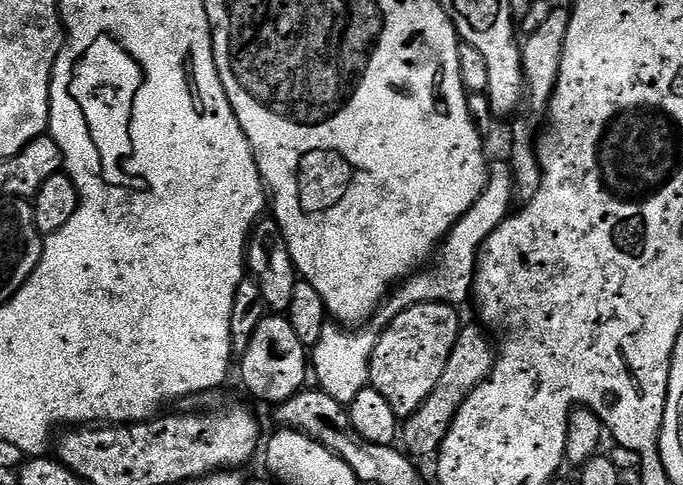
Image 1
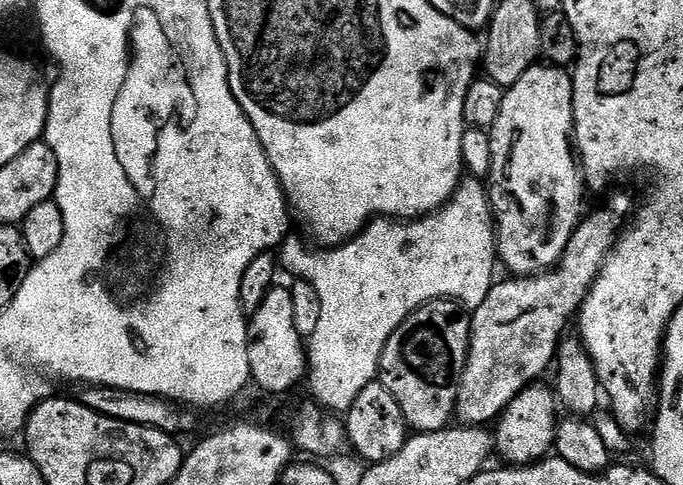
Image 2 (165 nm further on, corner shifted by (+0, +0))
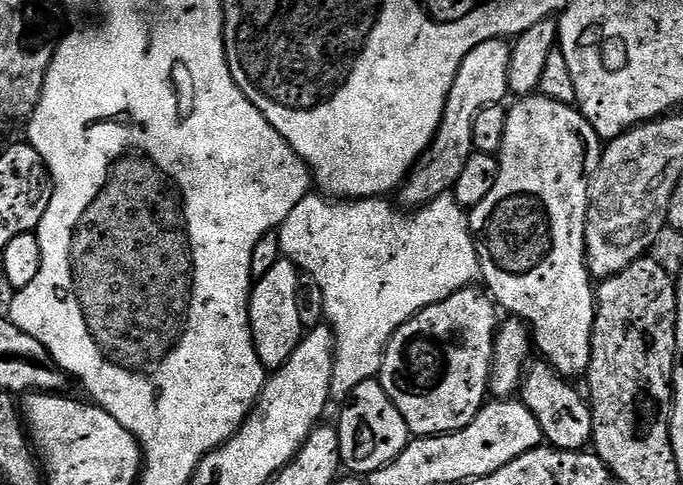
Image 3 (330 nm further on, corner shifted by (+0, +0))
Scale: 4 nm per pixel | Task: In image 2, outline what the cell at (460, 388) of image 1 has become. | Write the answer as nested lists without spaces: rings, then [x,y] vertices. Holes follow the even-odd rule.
[[[622,194],[616,195],[610,202],[612,210],[604,208],[581,219],[574,234],[567,243],[566,250],[559,263],[547,272],[533,276],[509,277],[493,283],[486,302],[471,313],[472,329],[470,330],[470,346],[464,373],[460,379],[460,389],[456,399],[455,419],[464,426],[488,426],[499,417],[504,407],[525,388],[529,387],[544,371],[553,367],[561,347],[560,335],[568,324],[568,319],[575,317],[580,311],[585,297],[588,296],[593,282],[600,273],[609,254],[615,249],[620,229],[623,227],[622,216],[629,215],[632,205]]]

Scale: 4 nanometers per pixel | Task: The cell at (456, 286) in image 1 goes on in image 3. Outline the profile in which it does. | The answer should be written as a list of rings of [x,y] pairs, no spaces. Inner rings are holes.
[[[309,194],[290,210],[290,214],[279,226],[280,233],[280,254],[287,258],[300,269],[304,276],[314,278],[318,282],[318,290],[322,290],[322,302],[324,303],[324,319],[329,328],[331,328],[336,339],[336,357],[334,358],[334,370],[330,374],[330,394],[332,400],[338,402],[347,402],[350,394],[362,386],[362,382],[375,380],[380,375],[380,367],[384,361],[384,352],[388,349],[390,338],[402,325],[404,325],[411,316],[417,316],[424,308],[429,308],[432,304],[442,302],[450,298],[463,288],[471,288],[481,279],[480,259],[476,253],[476,247],[472,241],[472,231],[468,225],[469,213],[457,202],[455,195],[445,194],[436,200],[431,200],[423,208],[415,209],[411,214],[407,211],[399,212],[396,208],[388,205],[389,201],[384,198],[373,198],[371,200],[342,200],[339,198],[329,198],[323,194]]]

